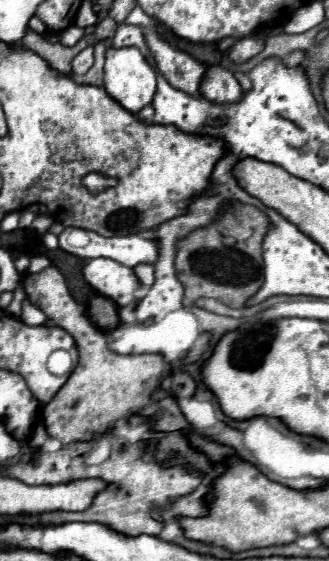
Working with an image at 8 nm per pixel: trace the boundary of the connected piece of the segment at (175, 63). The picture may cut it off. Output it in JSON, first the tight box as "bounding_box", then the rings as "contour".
{"bounding_box":[144,30,206,96],"contour":[[[154,30],[146,32],[144,38],[156,60],[158,70],[166,76],[166,80],[174,88],[180,88],[184,92],[192,92],[192,96],[198,96],[200,94],[198,86],[200,86],[202,74],[206,72],[206,66],[196,62],[186,52],[166,44]]]}

